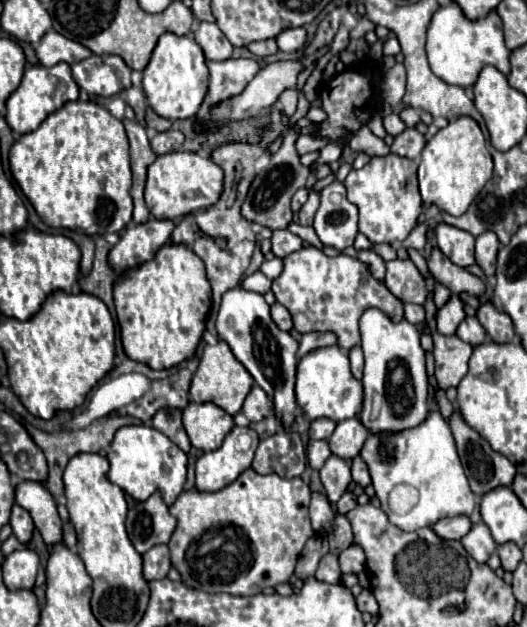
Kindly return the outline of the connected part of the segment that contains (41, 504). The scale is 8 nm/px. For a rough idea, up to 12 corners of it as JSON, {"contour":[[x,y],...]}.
{"contour":[[40,482],[16,486],[48,552],[64,542],[56,502]]}

